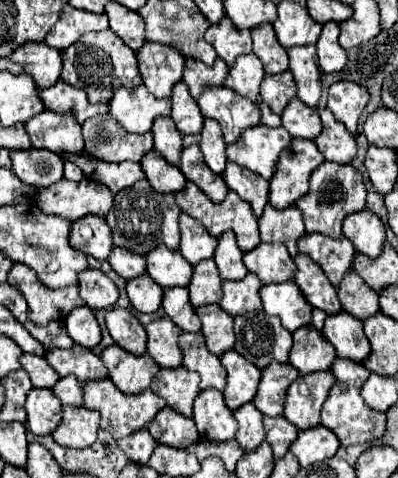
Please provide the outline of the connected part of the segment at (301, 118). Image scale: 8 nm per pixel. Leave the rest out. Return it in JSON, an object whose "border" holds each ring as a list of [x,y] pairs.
{"border":[[[294,97],[282,111],[282,127],[292,137],[314,139],[322,131],[322,121],[320,121],[316,109],[304,105],[298,97]]]}

